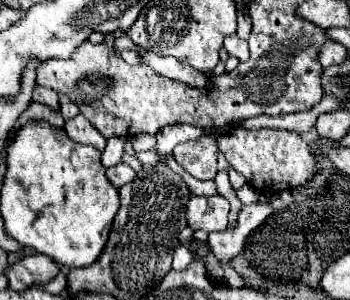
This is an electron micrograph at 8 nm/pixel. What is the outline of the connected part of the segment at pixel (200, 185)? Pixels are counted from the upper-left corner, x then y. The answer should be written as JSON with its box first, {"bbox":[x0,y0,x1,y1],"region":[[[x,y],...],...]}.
{"bbox":[167,155,218,196],"region":[[[173,155],[167,156],[167,165],[181,176],[192,194],[198,196],[213,196],[214,194],[218,194],[214,180],[202,181],[195,179],[177,163]]]}

